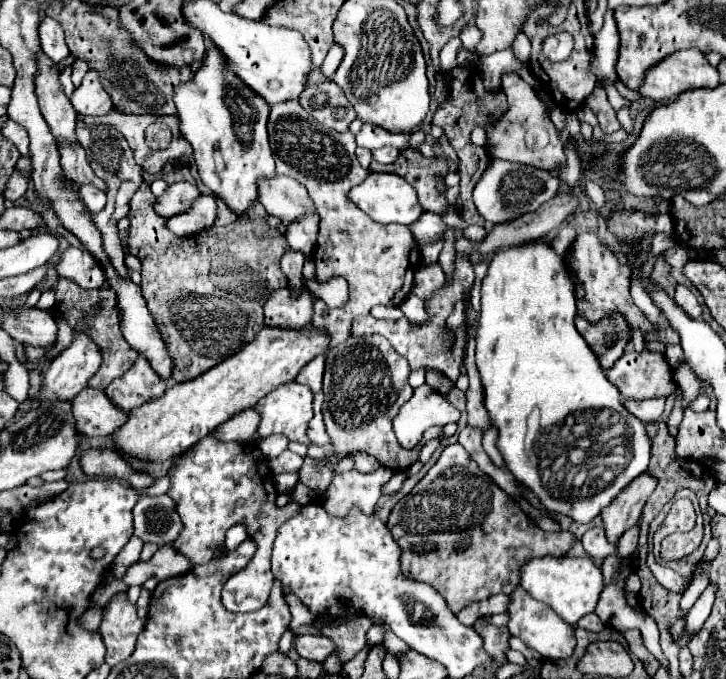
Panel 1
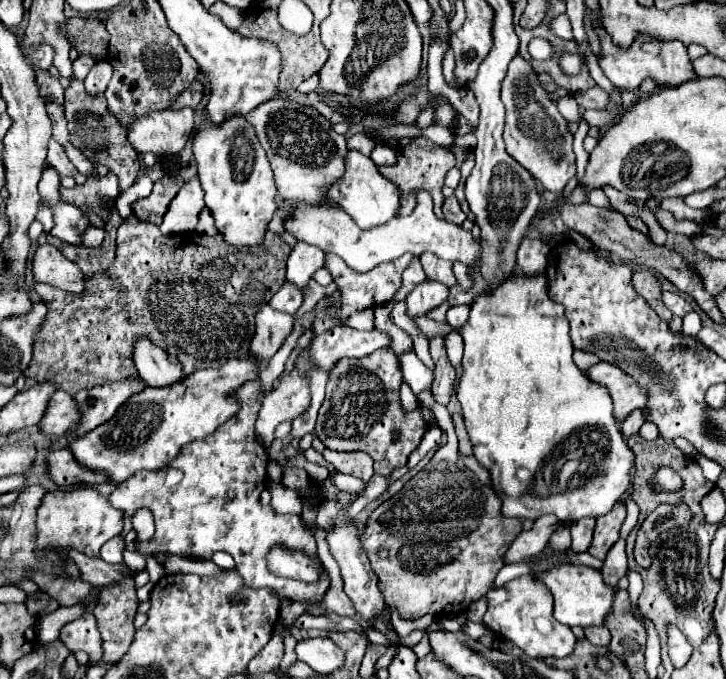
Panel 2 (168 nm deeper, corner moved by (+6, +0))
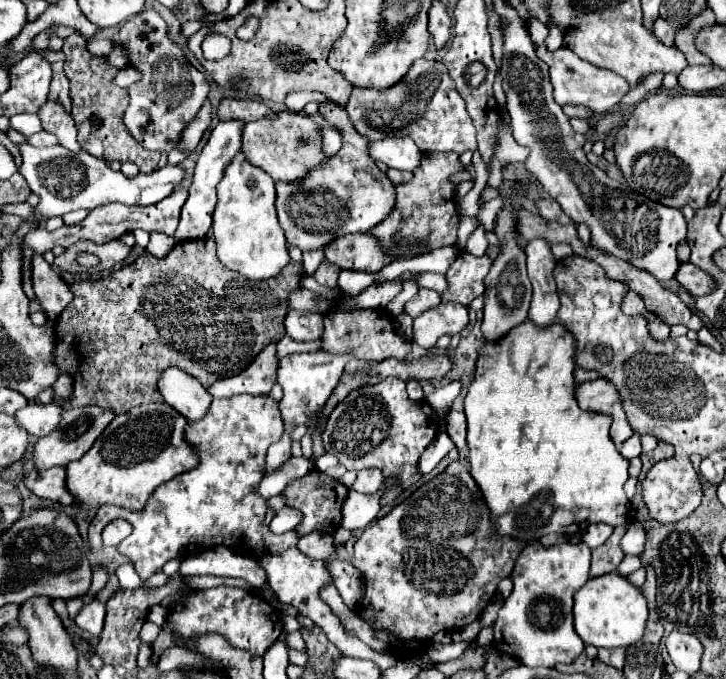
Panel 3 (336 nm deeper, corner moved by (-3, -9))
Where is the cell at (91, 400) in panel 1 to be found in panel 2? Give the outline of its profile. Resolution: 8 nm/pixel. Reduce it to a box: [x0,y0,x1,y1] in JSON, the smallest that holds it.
[38,390,80,436]

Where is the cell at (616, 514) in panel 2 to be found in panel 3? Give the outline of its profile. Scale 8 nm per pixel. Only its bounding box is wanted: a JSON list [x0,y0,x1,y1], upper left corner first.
[591,527,627,577]

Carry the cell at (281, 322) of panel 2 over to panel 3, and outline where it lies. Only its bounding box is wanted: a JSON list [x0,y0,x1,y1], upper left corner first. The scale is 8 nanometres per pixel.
[209,343,277,397]

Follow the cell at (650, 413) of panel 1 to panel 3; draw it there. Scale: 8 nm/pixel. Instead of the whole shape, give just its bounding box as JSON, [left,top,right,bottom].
[621,433,641,459]

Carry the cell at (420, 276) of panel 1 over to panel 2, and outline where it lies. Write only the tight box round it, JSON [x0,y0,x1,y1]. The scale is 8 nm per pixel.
[406,280,450,320]

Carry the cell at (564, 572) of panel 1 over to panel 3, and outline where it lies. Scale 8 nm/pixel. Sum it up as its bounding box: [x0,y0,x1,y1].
[573,573,647,647]

